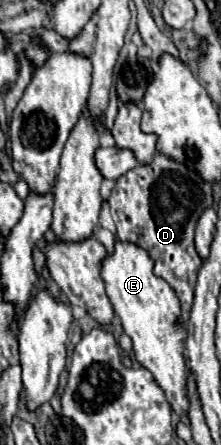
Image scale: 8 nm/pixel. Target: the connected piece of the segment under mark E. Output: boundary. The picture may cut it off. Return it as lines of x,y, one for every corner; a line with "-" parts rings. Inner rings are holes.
120,239
114,241
114,253
108,253
102,261
100,275
110,303
122,319
124,333
134,343
136,359
156,377
172,409
184,417
188,413
188,395
184,389
188,369
182,355
186,329
176,325
176,317
180,317
180,303
174,289
162,277
154,275
154,261
142,247

